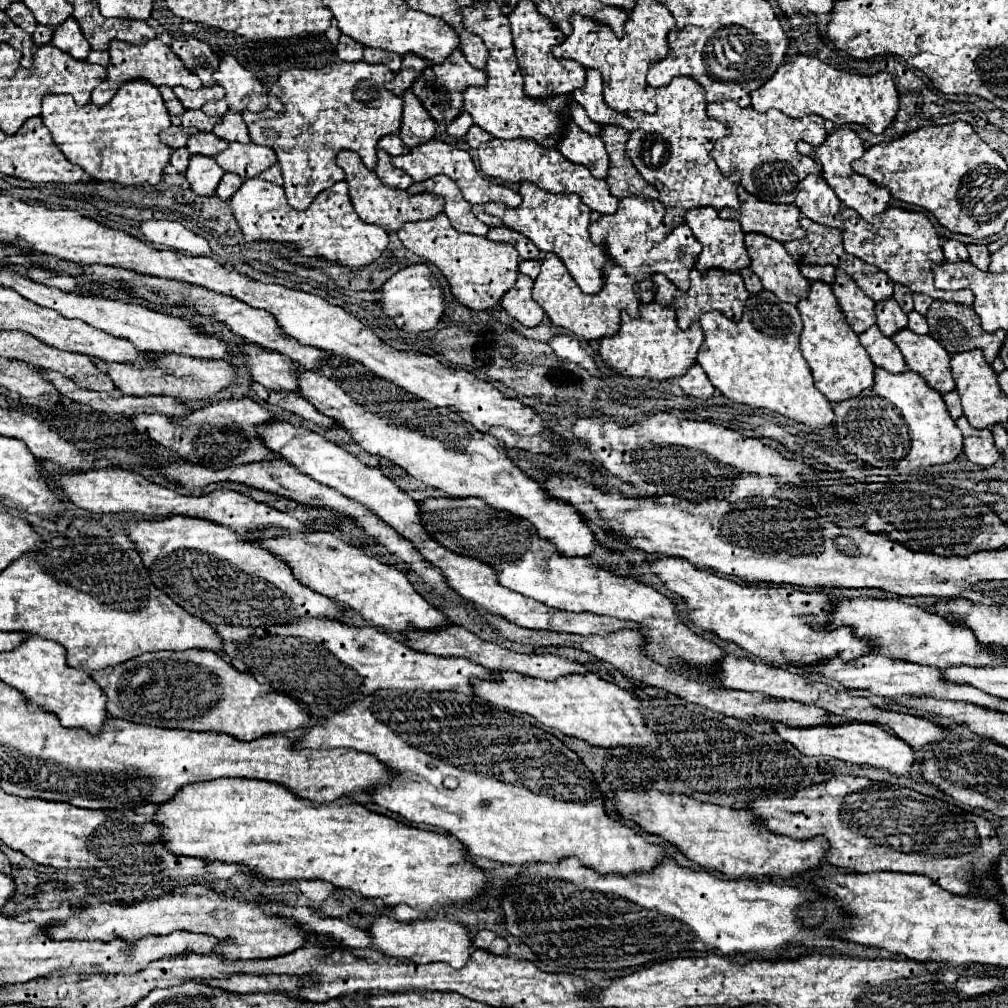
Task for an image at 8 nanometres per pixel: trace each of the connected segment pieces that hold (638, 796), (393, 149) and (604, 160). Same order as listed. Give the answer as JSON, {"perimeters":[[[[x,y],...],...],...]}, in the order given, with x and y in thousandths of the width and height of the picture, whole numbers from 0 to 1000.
{"perimeters":[[[[614,782],[610,786],[610,806],[634,817],[640,825],[656,829],[660,835],[672,839],[684,853],[695,861],[713,863],[723,871],[735,869],[773,869],[785,871],[789,867],[807,863],[818,849],[822,837],[816,829],[805,833],[787,833],[773,829],[757,819],[753,821],[741,804],[727,804],[721,800],[699,798],[678,788],[658,788],[652,784],[624,786]]],[[[386,133],[386,135],[382,135],[382,137],[376,141],[376,147],[382,149],[384,153],[388,153],[388,155],[398,155],[398,153],[402,153],[402,151],[408,149],[406,145],[400,143],[400,139],[398,139],[394,133]]],[[[561,121],[559,139],[553,143],[553,149],[566,161],[578,163],[590,177],[602,177],[604,155],[594,135],[578,131],[570,121]]]]}

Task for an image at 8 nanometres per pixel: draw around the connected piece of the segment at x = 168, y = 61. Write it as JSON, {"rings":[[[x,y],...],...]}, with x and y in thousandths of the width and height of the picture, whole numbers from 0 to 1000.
{"rings":[[[158,38],[148,40],[146,44],[140,44],[140,46],[130,46],[130,44],[112,40],[108,44],[108,54],[110,54],[110,62],[106,65],[106,77],[92,89],[92,99],[90,101],[94,105],[104,105],[114,95],[114,91],[120,87],[120,83],[124,83],[128,79],[144,79],[152,85],[168,85],[168,87],[174,87],[174,85],[182,85],[182,87],[188,87],[188,89],[199,87],[197,75],[188,71],[180,63],[180,60],[176,60],[176,56],[170,52],[170,48],[164,46]]]}

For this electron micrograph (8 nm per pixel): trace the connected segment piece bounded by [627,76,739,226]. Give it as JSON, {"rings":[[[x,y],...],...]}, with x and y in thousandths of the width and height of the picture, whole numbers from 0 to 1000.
{"rings":[[[668,77],[666,83],[655,87],[650,87],[650,101],[652,109],[650,113],[642,113],[638,121],[634,121],[634,127],[626,131],[626,137],[622,141],[622,155],[628,159],[630,167],[634,173],[654,188],[654,198],[660,202],[662,212],[660,212],[660,222],[674,224],[680,218],[680,210],[686,206],[695,206],[695,204],[707,204],[709,208],[715,206],[733,206],[733,196],[731,196],[731,185],[723,177],[715,173],[711,167],[709,159],[703,155],[709,141],[721,133],[721,127],[717,123],[697,123],[701,119],[701,99],[697,87],[688,81],[686,77]]]}

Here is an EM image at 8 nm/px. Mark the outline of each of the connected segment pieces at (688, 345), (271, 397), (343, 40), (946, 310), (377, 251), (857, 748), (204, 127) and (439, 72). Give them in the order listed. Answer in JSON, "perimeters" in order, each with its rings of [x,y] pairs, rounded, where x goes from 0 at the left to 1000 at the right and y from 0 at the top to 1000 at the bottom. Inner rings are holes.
{"perimeters":[[[[645,300],[636,303],[633,315],[626,315],[620,310],[616,312],[616,327],[594,339],[594,353],[614,373],[662,377],[678,373],[691,359],[691,349],[697,337],[699,333],[693,321],[684,323],[684,327],[676,327],[670,319],[668,304],[660,306],[652,300]]],[[[249,379],[249,385],[251,389],[257,393],[257,397],[265,399],[265,401],[273,401],[273,403],[279,403],[281,407],[285,409],[291,409],[303,417],[309,417],[316,423],[330,423],[332,419],[326,417],[324,413],[320,413],[318,409],[313,409],[311,403],[299,395],[297,391],[291,391],[291,389],[285,389],[285,387],[265,387],[263,383],[255,381],[255,379]]],[[[338,36],[336,44],[334,44],[334,56],[340,62],[358,62],[360,60],[360,46],[354,44],[346,36]]],[[[928,298],[920,310],[920,319],[922,319],[922,333],[926,333],[943,353],[957,349],[957,347],[967,347],[971,345],[977,353],[977,357],[981,361],[985,361],[985,357],[991,351],[991,345],[997,337],[997,327],[987,327],[985,331],[979,331],[973,325],[973,317],[967,312],[967,308],[963,304],[955,304],[955,302],[945,302],[945,300],[934,300]]],[[[249,177],[243,179],[229,196],[229,210],[241,230],[243,240],[263,238],[275,242],[289,242],[299,254],[322,256],[350,270],[372,260],[386,244],[386,232],[382,226],[362,222],[354,214],[344,190],[344,181],[330,183],[328,187],[318,190],[303,210],[295,210],[287,206],[279,185],[273,185],[259,177]]],[[[834,716],[834,718],[814,718],[814,720],[799,720],[799,722],[767,718],[767,726],[771,726],[779,736],[787,738],[799,750],[824,750],[846,758],[862,758],[868,762],[882,764],[888,770],[898,770],[906,758],[904,740],[892,734],[890,730],[878,726],[870,718]]],[[[186,109],[180,119],[184,127],[195,127],[199,131],[211,131],[211,123],[215,123],[211,115],[205,115],[199,109]]],[[[453,48],[453,52],[449,52],[439,63],[426,63],[422,67],[422,71],[412,79],[408,91],[418,99],[418,103],[426,109],[428,117],[438,121],[438,123],[447,123],[457,111],[459,111],[459,89],[465,85],[477,85],[481,83],[483,73],[479,69],[469,67],[459,52]]]]}

